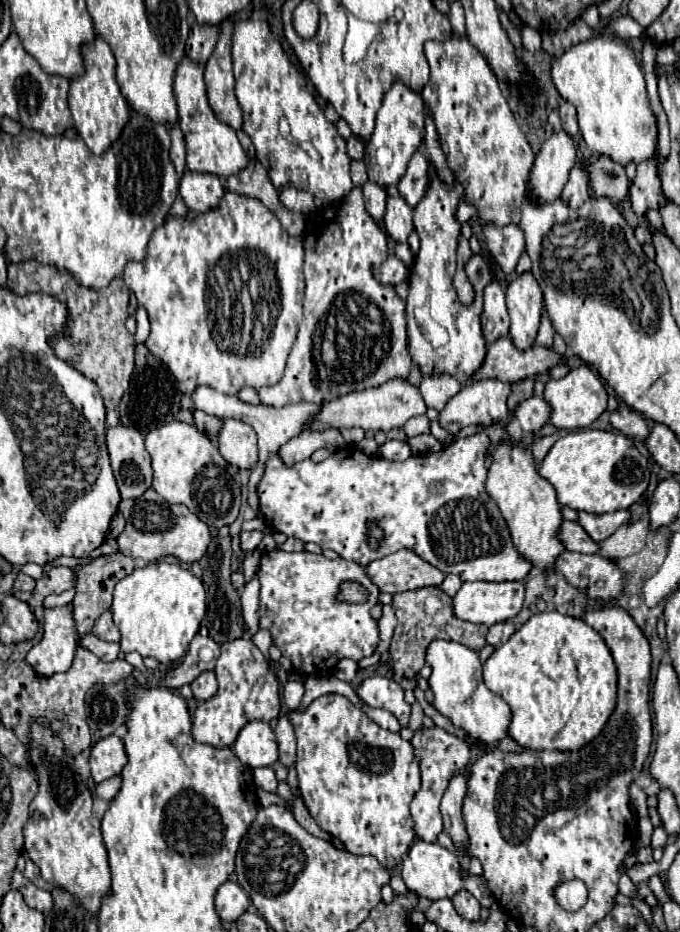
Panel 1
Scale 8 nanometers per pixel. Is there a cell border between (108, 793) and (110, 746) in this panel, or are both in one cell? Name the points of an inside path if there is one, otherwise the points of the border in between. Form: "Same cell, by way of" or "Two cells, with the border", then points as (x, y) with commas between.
Two cells, with the border (94, 785), (102, 783), (103, 781), (106, 781), (107, 779), (114, 777), (115, 775), (121, 774)

